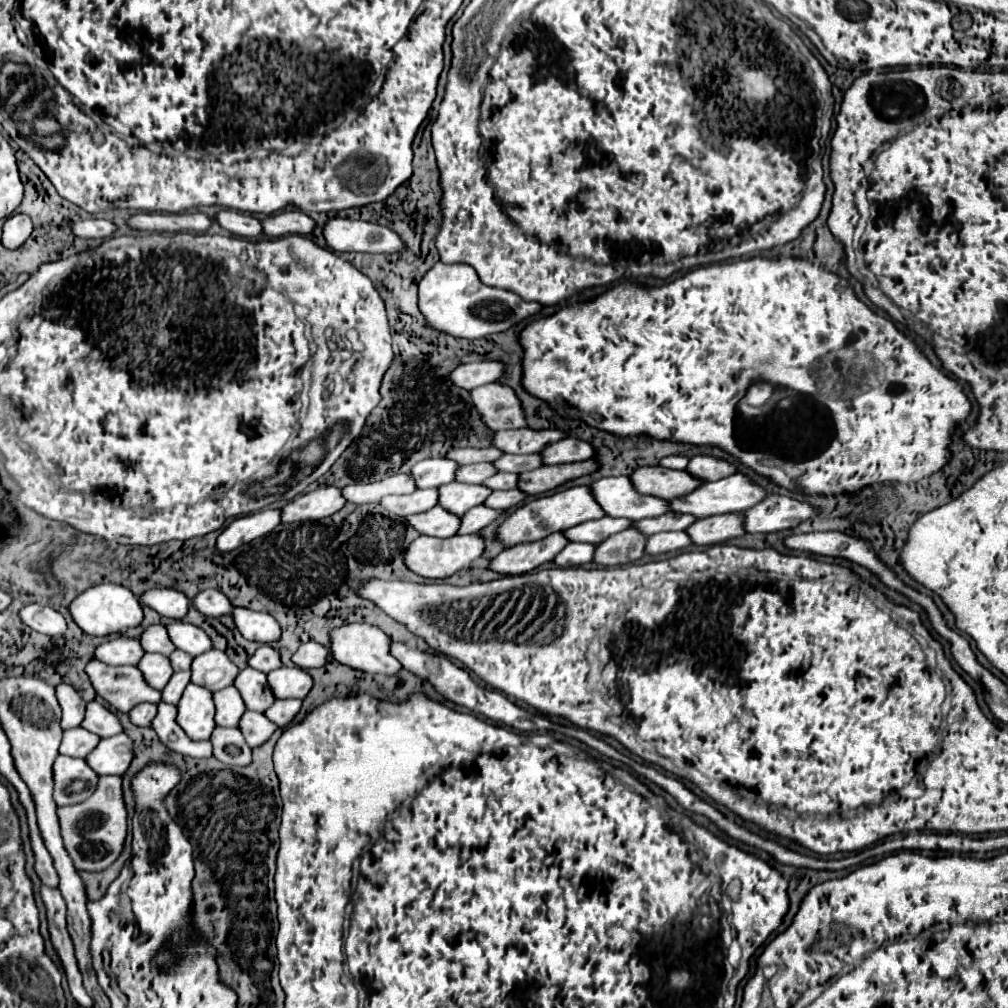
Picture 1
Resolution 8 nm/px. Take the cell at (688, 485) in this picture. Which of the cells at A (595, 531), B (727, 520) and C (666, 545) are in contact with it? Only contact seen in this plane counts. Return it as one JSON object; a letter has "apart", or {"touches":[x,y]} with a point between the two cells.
{"A":"apart","B":"apart","C":"apart"}

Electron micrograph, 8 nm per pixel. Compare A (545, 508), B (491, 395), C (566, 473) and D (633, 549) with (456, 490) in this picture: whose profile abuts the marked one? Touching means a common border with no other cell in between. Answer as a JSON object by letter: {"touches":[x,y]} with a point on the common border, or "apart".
{"A":"apart","B":"apart","C":"apart","D":"apart"}

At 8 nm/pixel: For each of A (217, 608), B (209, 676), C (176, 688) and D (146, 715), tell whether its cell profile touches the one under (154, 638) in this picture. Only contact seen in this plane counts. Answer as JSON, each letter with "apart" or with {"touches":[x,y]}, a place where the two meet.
{"A":"apart","B":"apart","C":"apart","D":"apart"}

